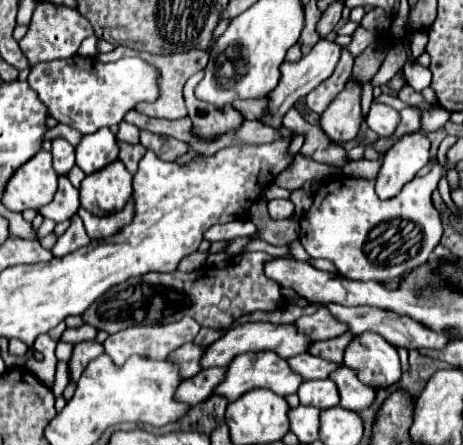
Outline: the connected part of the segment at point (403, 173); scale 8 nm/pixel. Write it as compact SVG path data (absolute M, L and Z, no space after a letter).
M423 133L403 135L385 155L377 175L375 191L381 199L389 199L409 183L415 173L429 163L429 139Z

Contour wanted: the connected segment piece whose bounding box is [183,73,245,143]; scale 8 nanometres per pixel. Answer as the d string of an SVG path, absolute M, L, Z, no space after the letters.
M195 73L185 83L183 95L185 95L185 107L187 107L187 113L189 113L189 119L193 121L193 137L209 143L209 141L215 141L229 131L239 129L239 125L245 117L233 107L215 109L209 103L197 101L193 91L195 91L195 85L199 83L201 77L203 77L203 73Z

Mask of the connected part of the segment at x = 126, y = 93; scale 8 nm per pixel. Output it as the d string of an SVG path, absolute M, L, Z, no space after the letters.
M81 55L45 61L31 67L27 83L51 117L81 133L95 133L101 127L119 125L123 115L139 101L155 101L159 95L157 69L139 57L125 57L117 63L99 63L93 57Z

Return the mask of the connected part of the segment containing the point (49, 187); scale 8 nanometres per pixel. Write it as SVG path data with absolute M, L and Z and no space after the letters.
M39 151L5 185L1 203L11 211L41 209L57 193L57 173L51 167L51 153Z

